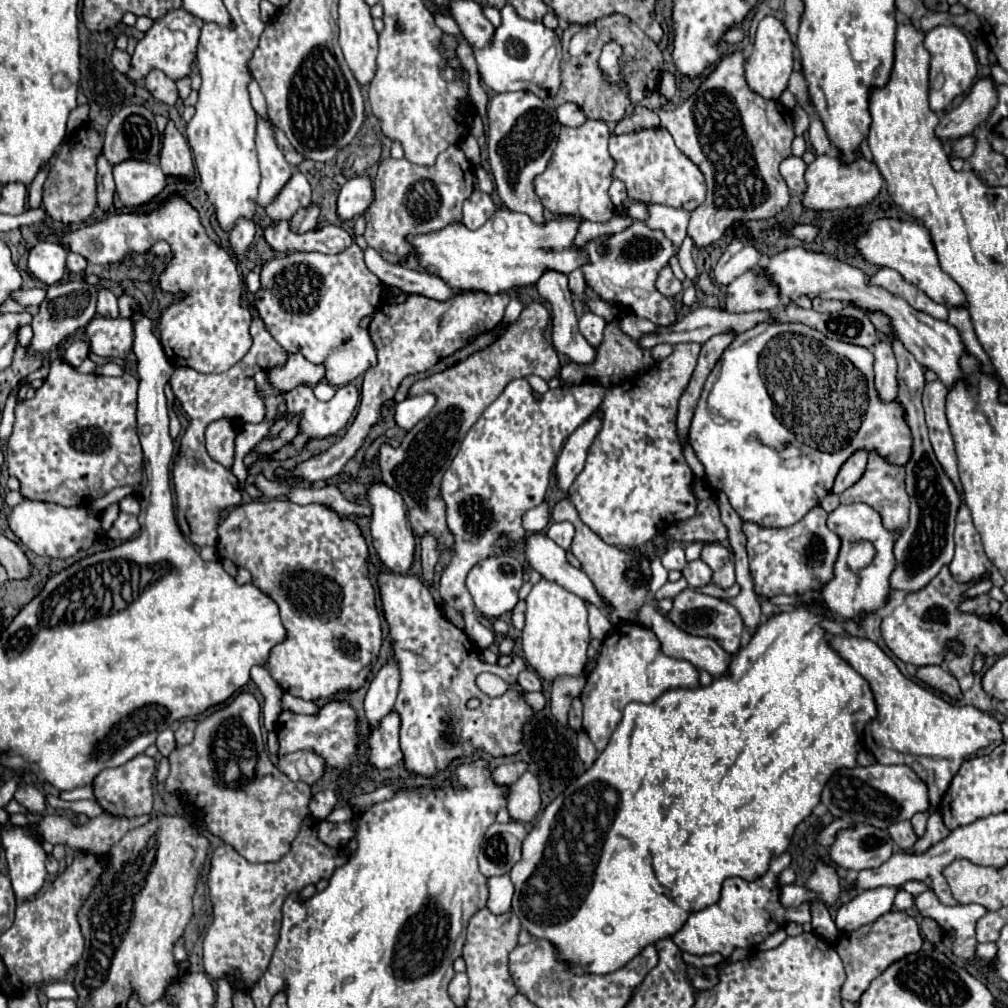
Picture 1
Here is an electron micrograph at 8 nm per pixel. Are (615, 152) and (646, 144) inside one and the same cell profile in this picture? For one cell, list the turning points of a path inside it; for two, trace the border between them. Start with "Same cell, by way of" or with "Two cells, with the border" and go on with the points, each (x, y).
Same cell, by way of (632, 152)

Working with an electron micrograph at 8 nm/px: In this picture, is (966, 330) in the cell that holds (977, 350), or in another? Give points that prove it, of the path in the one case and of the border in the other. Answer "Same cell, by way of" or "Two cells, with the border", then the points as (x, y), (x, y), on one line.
Same cell, by way of (968, 340)

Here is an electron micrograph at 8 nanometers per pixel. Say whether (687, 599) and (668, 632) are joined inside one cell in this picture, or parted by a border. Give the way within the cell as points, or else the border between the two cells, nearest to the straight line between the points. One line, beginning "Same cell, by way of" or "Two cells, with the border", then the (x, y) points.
Two cells, with the border (668, 613), (672, 622), (675, 622), (684, 632), (694, 636), (714, 638), (731, 655)

